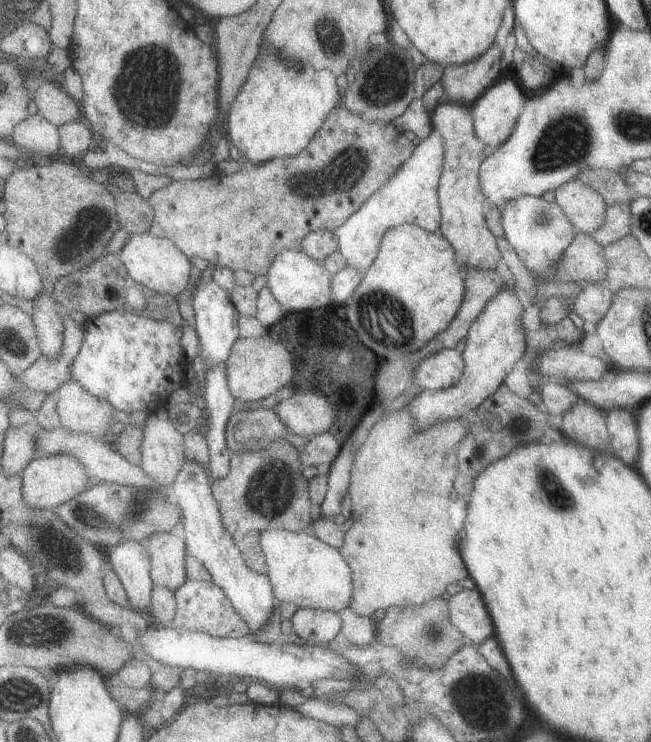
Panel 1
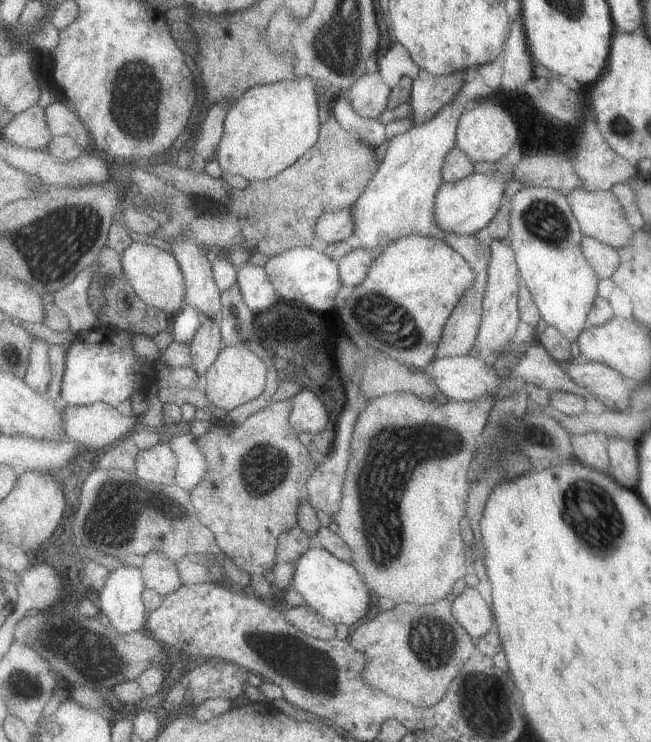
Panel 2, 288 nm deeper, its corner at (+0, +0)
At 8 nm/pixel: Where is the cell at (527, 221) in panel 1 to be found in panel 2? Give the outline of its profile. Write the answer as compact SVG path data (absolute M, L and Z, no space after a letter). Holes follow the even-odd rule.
M521 188L511 200L511 246L519 256L523 284L533 292L541 320L547 326L559 328L567 340L579 342L583 332L593 328L589 316L595 300L599 300L597 284L601 276L587 260L583 226L575 216L571 200L553 188Z

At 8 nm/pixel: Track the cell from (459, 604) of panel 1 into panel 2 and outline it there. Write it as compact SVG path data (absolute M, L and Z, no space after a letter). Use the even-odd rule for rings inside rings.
M467 586L459 598L453 598L453 612L475 640L481 640L495 630L495 618L489 600L483 598L477 588Z

